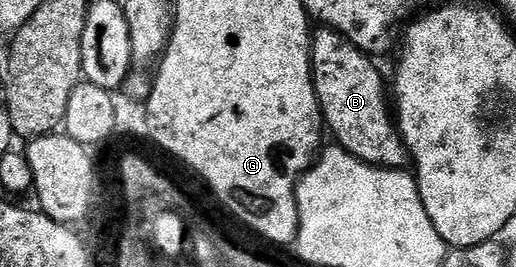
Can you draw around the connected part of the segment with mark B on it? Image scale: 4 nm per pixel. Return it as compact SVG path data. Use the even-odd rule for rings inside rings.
M320 27L312 35L312 82L316 98L320 104L320 115L323 124L332 132L331 140L340 145L350 155L362 159L371 165L378 165L382 169L398 169L409 160L408 148L394 124L393 114L390 112L390 93L386 88L386 77L380 74L380 69L375 65L373 58L362 52L346 35L334 29Z

